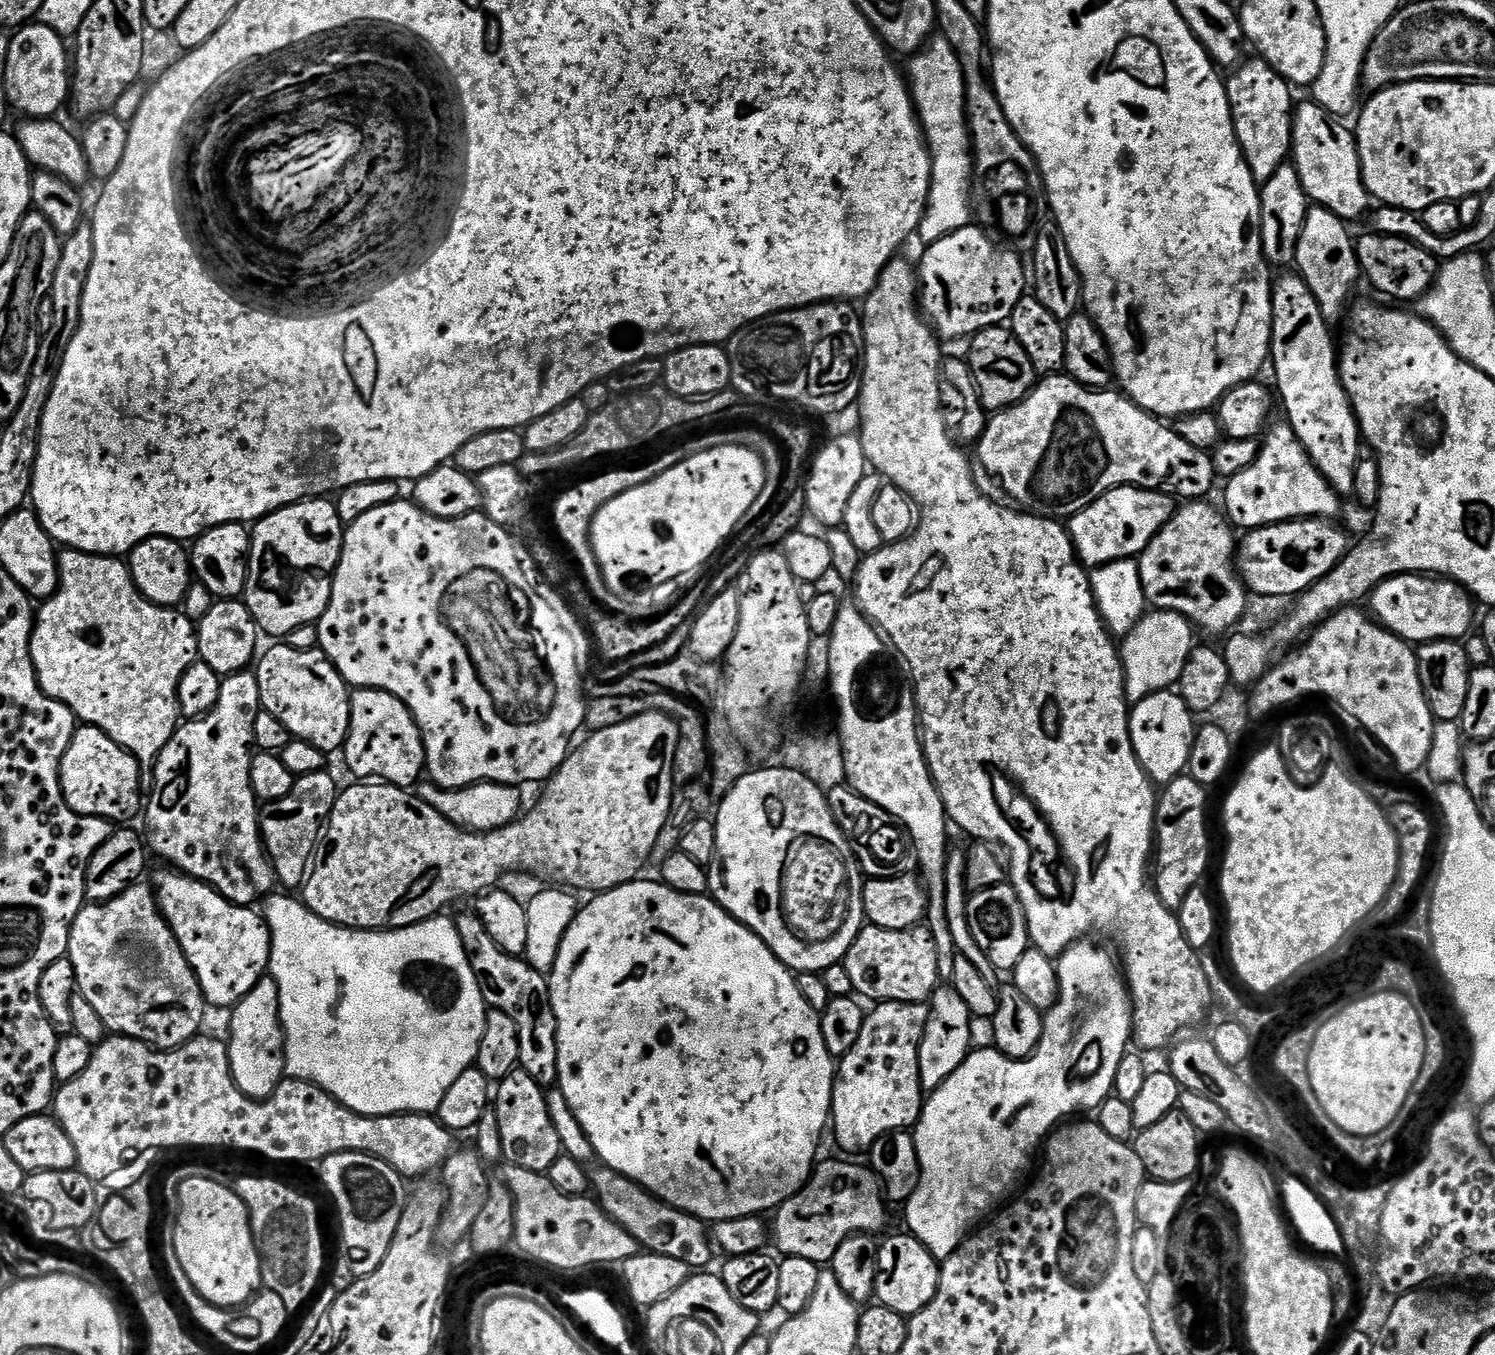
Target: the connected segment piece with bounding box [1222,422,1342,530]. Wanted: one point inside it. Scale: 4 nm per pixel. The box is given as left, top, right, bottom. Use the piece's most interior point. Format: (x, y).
(1282, 484)

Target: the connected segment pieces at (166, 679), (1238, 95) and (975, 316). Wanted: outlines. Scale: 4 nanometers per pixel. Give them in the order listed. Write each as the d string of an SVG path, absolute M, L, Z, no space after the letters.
M64 550L59 553L60 585L58 590L48 600L39 605L32 625L32 661L40 688L50 698L62 702L76 716L81 725L91 726L102 730L111 740L118 742L128 753L140 763L141 773L148 774L153 771L160 751L170 742L170 738L182 723L180 703L178 702L178 682L182 682L182 674L191 664L197 663L200 651L196 641L196 624L183 611L176 608L163 608L150 602L140 593L123 559L114 556L95 556L89 552L73 552Z
M1259 58L1245 59L1227 77L1226 87L1240 149L1244 160L1250 166L1250 174L1257 185L1261 186L1285 164L1292 150L1293 89L1287 80L1281 78L1268 63Z
M969 226L954 230L946 238L927 245L923 249L924 257L918 263L918 307L933 332L941 341L971 338L976 333L995 328L1011 321L1014 306L1026 294L1026 264L1020 261L1016 252L1008 248L999 248L993 237L979 226Z

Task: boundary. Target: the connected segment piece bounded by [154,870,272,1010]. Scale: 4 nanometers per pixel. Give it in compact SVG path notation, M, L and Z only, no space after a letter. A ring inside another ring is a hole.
M167 870L154 883L156 899L160 902L160 913L170 926L174 938L182 946L194 974L198 978L200 988L204 992L205 1001L216 1008L231 1010L236 1003L258 982L265 979L272 963L272 933L263 915L255 907L242 904L231 904L222 894L218 894L208 884L195 880L193 876L175 870Z

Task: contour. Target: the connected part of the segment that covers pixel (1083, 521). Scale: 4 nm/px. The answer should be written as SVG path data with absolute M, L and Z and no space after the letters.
M1112 488L1090 506L1074 514L1066 524L1068 536L1081 564L1091 570L1120 559L1139 557L1149 542L1170 522L1173 497L1151 488Z

